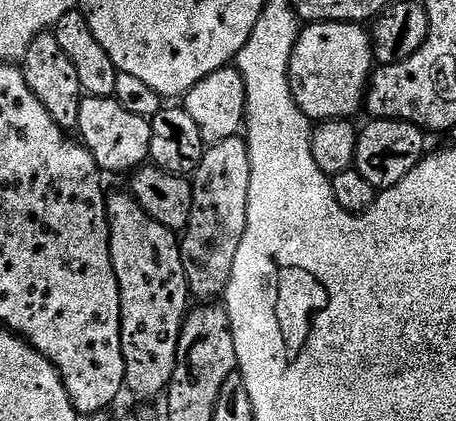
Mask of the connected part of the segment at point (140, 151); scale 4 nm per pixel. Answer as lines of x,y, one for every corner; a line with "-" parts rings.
84,96
79,103
79,110
81,119
77,130
78,136
104,174
130,174
150,158
151,123
148,118
133,115
133,111
125,111
125,107
121,107
121,103
114,97

